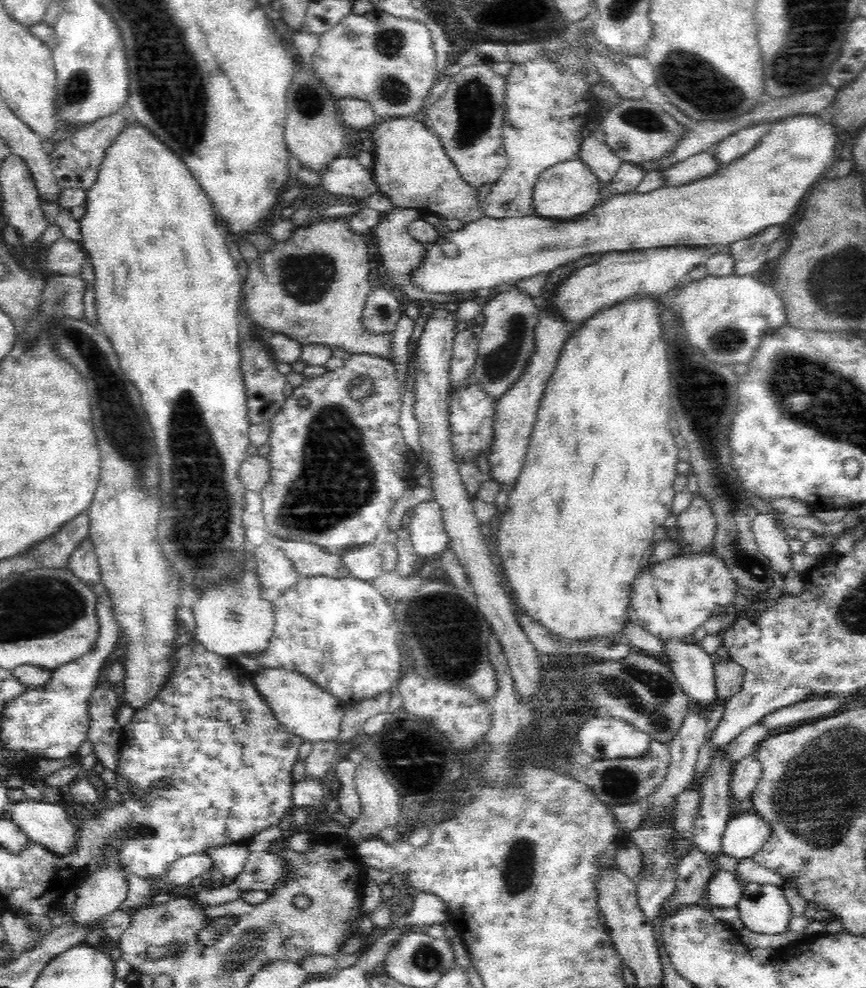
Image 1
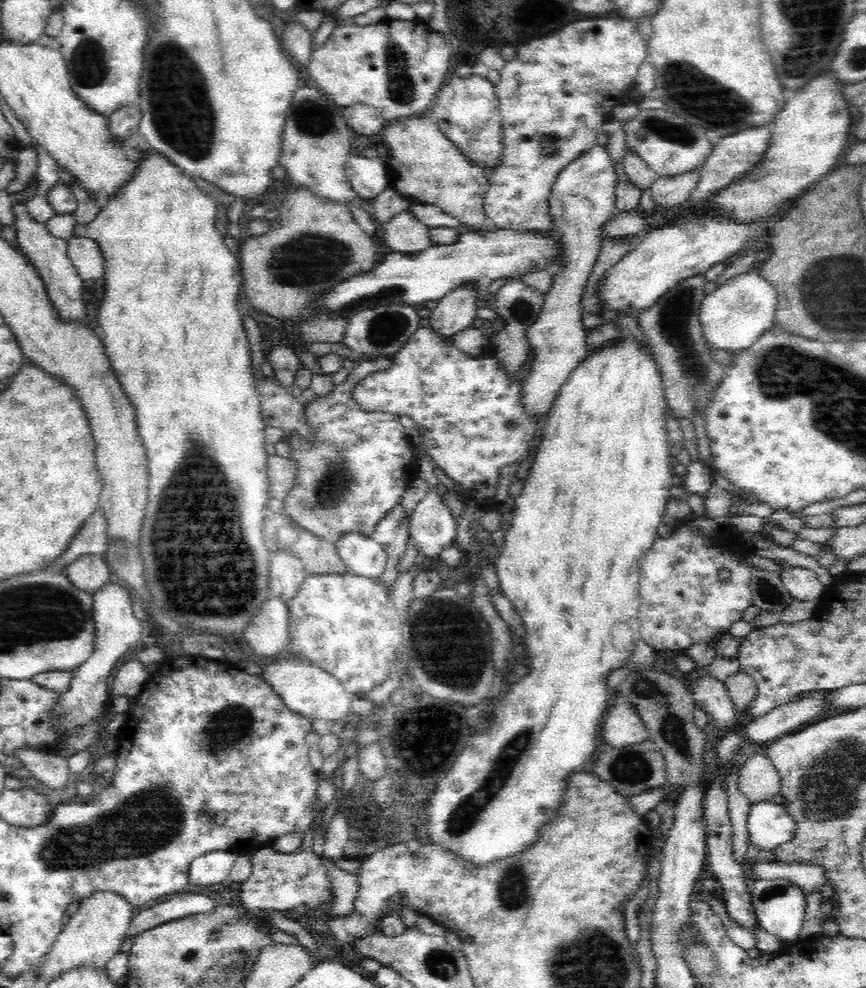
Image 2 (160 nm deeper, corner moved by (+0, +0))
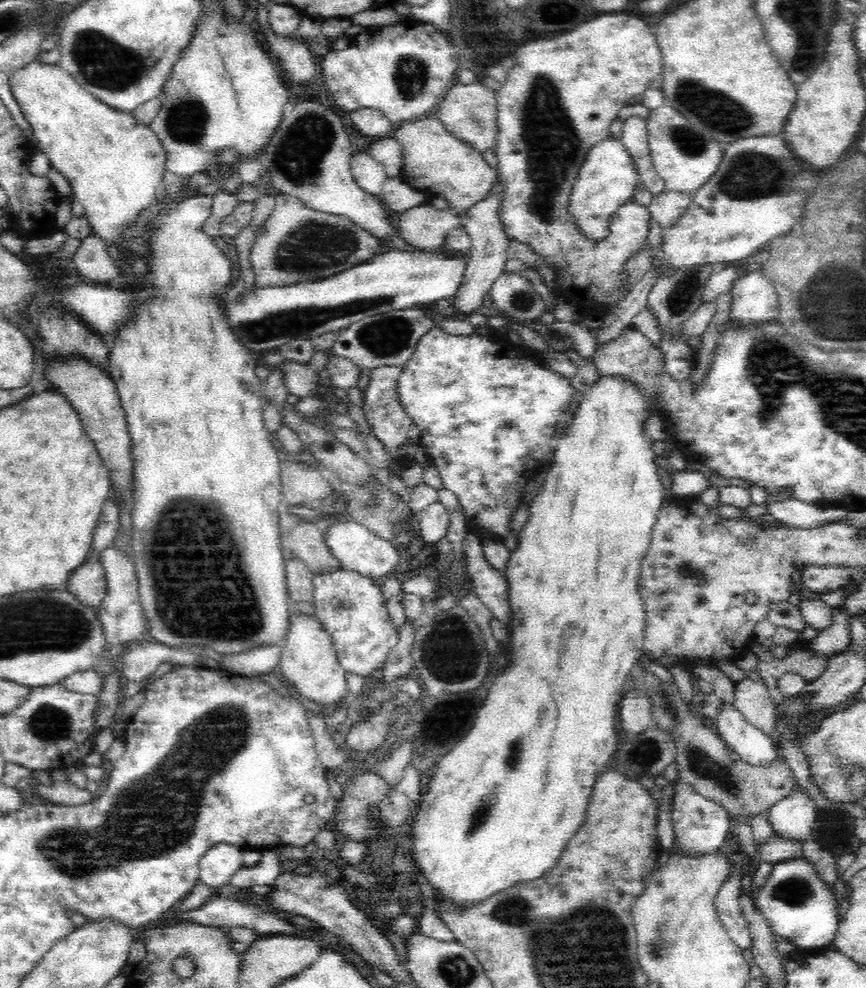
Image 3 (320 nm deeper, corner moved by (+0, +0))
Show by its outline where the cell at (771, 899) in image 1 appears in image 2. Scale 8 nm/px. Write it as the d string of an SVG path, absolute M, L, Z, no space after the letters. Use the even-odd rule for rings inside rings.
M782 878L756 880L750 894L752 895L752 903L754 903L754 909L756 909L756 917L758 917L760 928L764 928L770 934L775 934L783 942L790 943L799 940L798 934L802 930L802 920L806 916L806 901L803 899L804 891L800 889L800 886Z

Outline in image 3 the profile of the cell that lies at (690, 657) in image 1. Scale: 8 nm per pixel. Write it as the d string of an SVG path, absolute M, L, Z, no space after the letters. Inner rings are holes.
M722 702L716 719L718 736L730 750L740 754L744 762L768 766L778 758L780 749L772 739L756 725L750 724L732 704L728 706Z

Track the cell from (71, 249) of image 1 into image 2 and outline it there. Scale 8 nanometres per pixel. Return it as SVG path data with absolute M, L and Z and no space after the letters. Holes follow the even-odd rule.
M70 237L68 240L68 257L76 267L78 276L83 281L102 280L106 259L100 245L92 238Z

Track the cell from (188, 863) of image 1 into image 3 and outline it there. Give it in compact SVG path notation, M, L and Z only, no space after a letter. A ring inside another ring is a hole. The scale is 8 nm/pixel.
M218 843L209 848L199 862L199 880L212 889L230 884L231 876L243 867L244 849Z

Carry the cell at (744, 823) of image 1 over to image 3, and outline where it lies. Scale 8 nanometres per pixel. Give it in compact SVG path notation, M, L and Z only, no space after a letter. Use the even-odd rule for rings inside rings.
M794 786L786 798L776 802L766 813L774 827L775 836L803 845L811 840L811 830L818 818L816 810L816 804L808 792L800 786Z

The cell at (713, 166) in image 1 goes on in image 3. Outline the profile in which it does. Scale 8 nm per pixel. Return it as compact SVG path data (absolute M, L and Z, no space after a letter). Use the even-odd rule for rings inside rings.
M664 190L664 192L654 195L648 206L651 218L660 225L660 228L668 230L678 222L678 218L686 212L688 206L692 204L692 200L692 192Z

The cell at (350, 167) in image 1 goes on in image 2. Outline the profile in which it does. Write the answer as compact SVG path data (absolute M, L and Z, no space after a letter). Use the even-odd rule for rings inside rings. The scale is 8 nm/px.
M361 155L349 156L346 177L362 199L375 198L389 185L387 164Z

